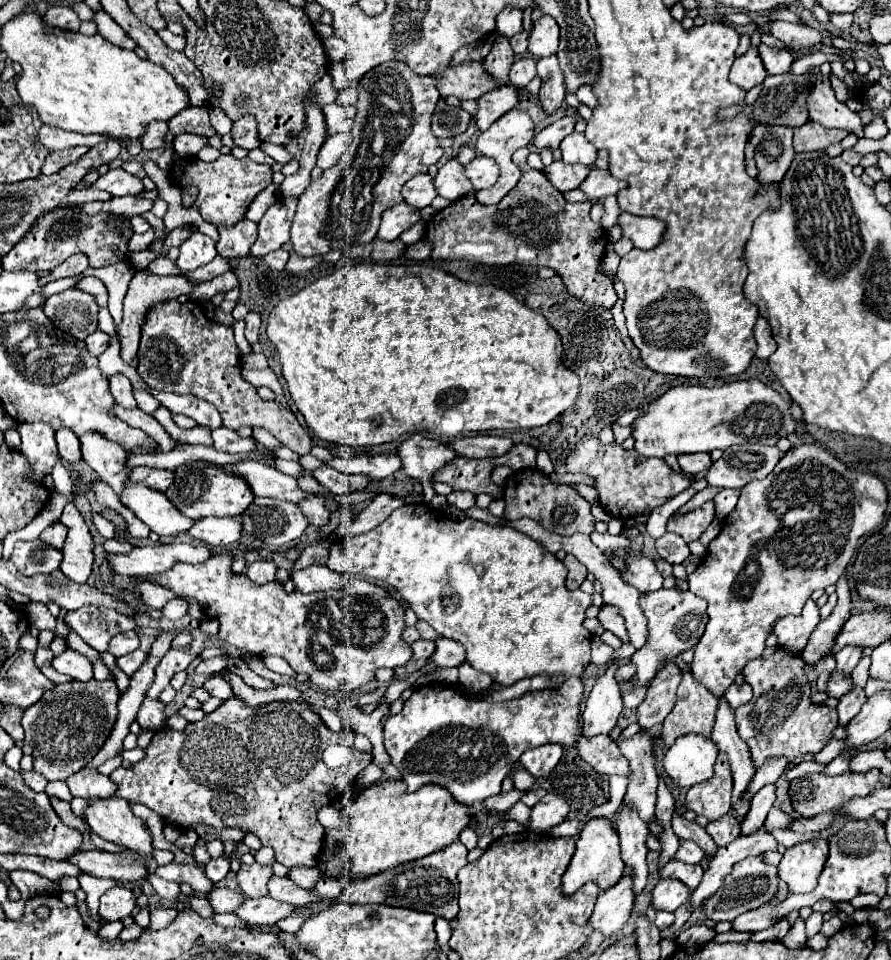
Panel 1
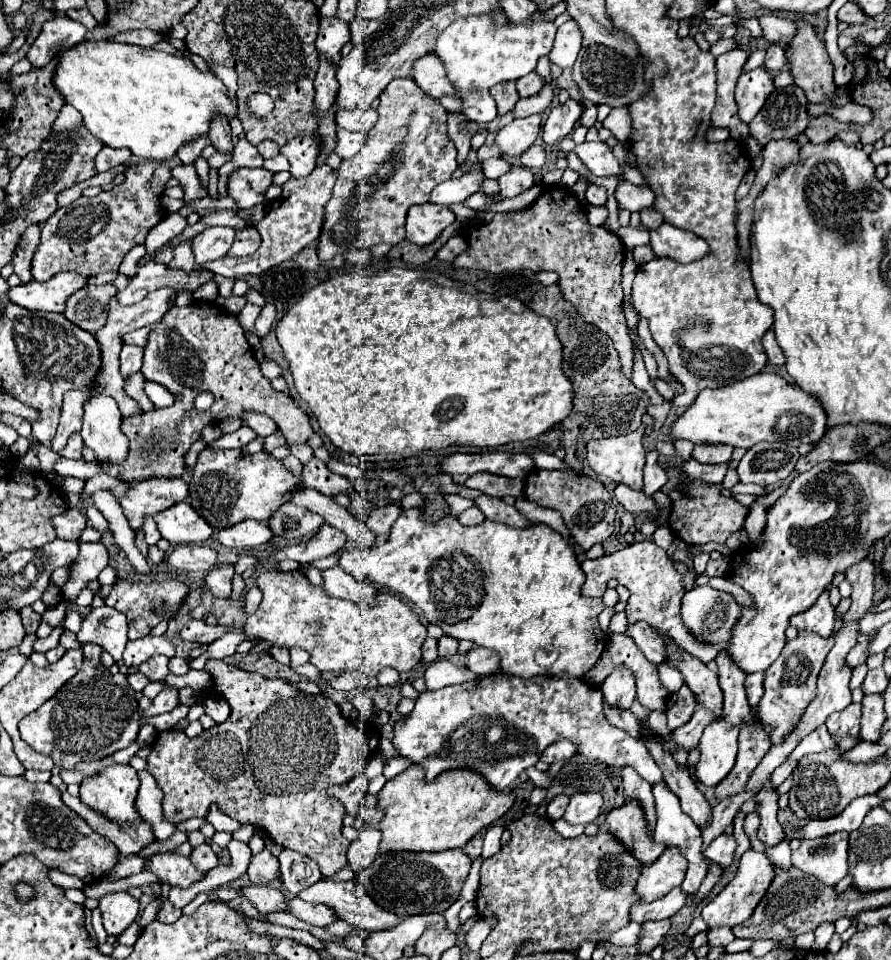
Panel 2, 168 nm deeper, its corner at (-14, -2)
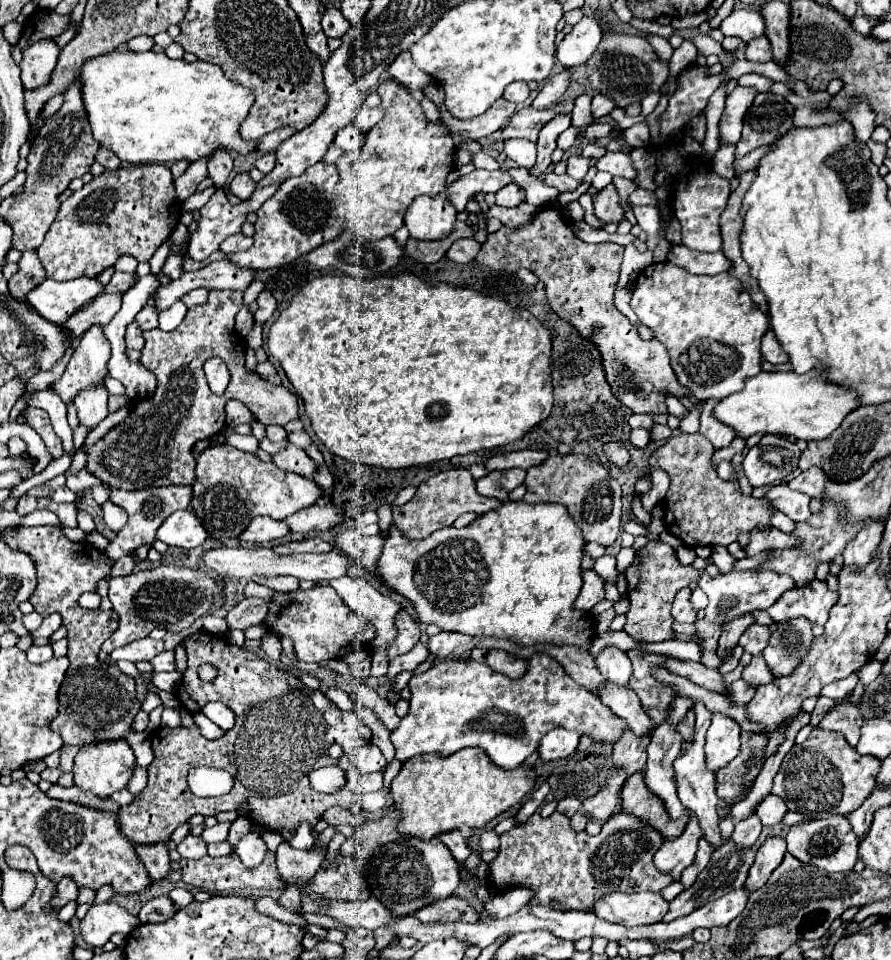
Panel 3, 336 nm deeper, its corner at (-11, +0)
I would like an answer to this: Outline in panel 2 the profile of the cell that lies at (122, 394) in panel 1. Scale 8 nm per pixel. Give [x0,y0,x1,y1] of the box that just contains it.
[121,345,143,379]

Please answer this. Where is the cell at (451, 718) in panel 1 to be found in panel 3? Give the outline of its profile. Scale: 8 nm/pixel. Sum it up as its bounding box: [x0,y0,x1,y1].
[390,653,628,769]

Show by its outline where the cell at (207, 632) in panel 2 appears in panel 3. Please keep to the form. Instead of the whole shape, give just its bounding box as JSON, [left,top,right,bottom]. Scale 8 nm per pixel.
[226,599,268,629]

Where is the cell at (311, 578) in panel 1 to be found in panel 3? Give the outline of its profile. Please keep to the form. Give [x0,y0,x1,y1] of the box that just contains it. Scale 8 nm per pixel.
[330,575,400,677]

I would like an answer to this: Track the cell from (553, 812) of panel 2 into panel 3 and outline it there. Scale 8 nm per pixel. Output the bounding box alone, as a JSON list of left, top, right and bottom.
[556,797,580,817]

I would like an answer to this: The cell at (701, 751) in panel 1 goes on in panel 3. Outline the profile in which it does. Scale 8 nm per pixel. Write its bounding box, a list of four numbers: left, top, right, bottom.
[706,713,740,771]

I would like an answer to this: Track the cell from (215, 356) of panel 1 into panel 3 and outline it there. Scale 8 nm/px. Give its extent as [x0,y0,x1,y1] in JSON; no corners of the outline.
[80,289,298,491]

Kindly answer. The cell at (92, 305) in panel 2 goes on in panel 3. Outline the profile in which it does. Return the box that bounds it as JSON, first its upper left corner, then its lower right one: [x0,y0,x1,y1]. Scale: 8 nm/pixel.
[112,273,138,293]

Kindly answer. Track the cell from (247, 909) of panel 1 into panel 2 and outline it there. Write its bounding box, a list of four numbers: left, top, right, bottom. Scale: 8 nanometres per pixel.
[287,897,335,927]

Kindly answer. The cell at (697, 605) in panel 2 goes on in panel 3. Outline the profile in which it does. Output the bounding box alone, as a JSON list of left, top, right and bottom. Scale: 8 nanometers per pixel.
[698,569,796,625]

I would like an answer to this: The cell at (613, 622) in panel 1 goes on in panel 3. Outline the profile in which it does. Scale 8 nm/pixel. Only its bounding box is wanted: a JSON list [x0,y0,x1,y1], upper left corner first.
[668,659,730,695]

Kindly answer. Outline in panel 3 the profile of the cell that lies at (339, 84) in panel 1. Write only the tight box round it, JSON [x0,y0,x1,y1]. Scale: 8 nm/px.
[356,107,384,131]

